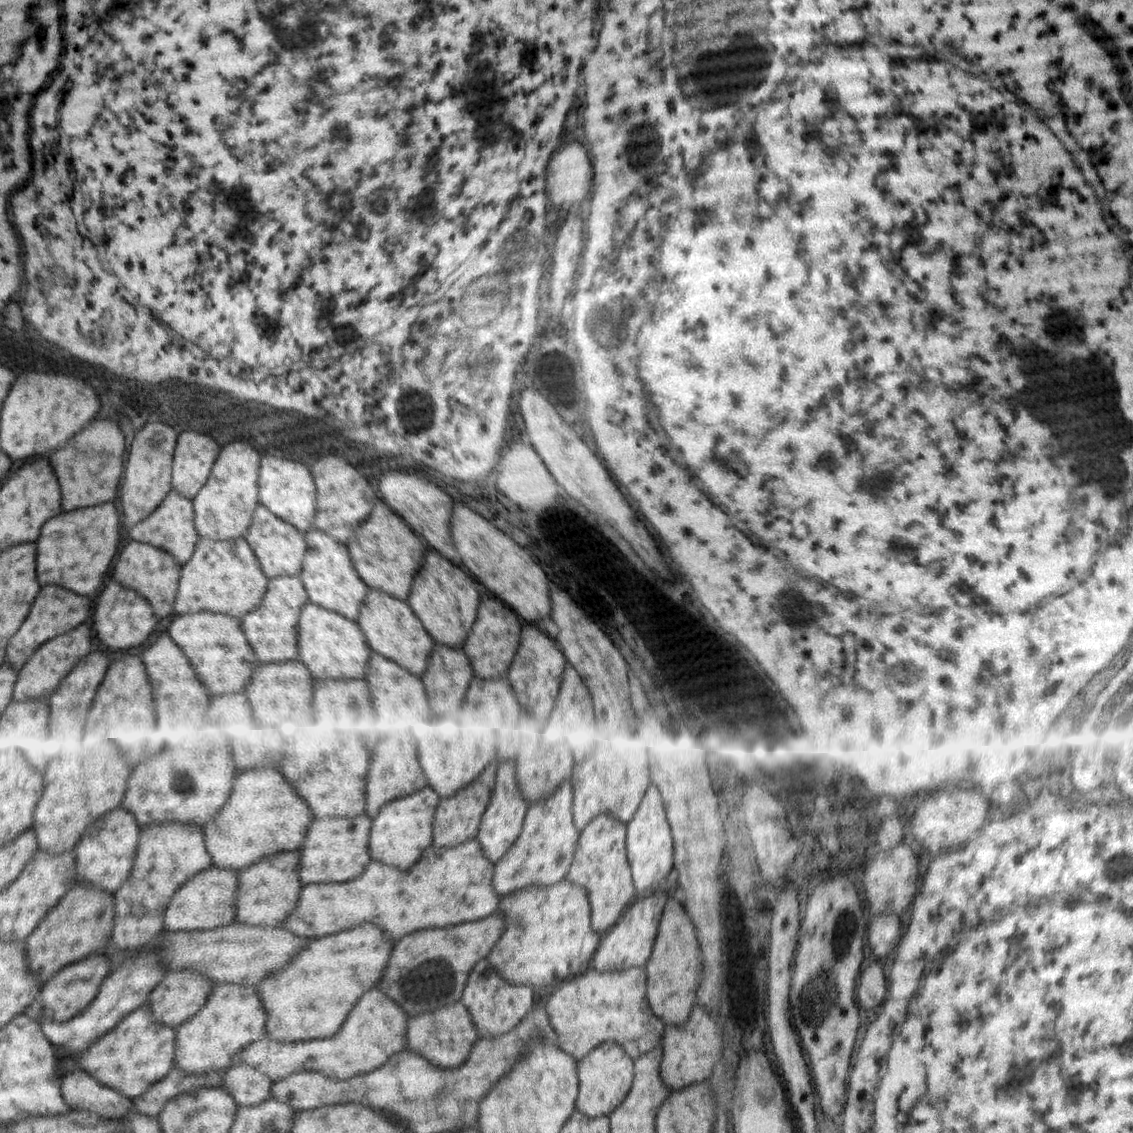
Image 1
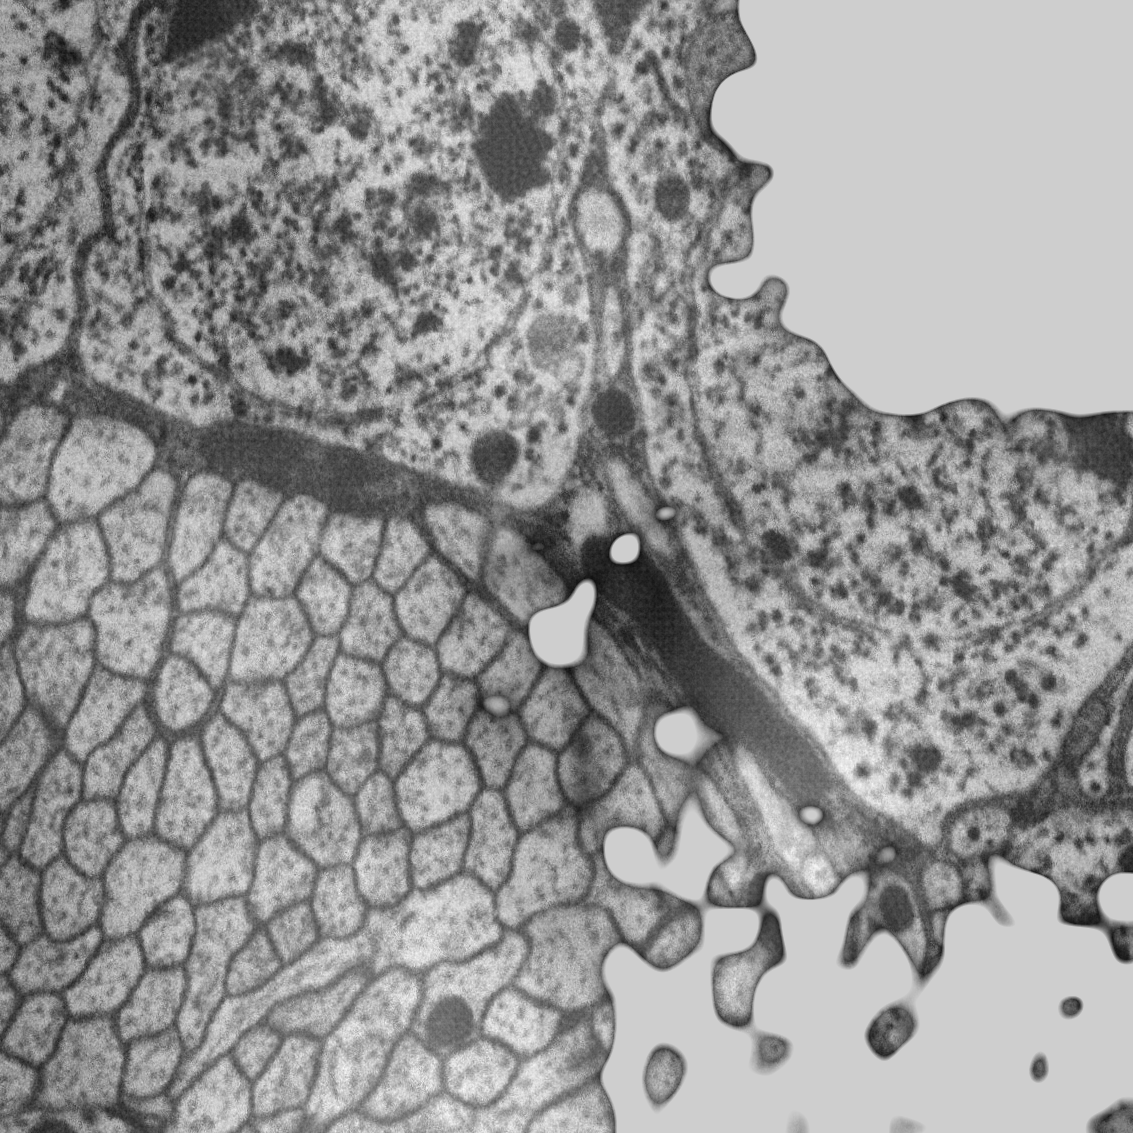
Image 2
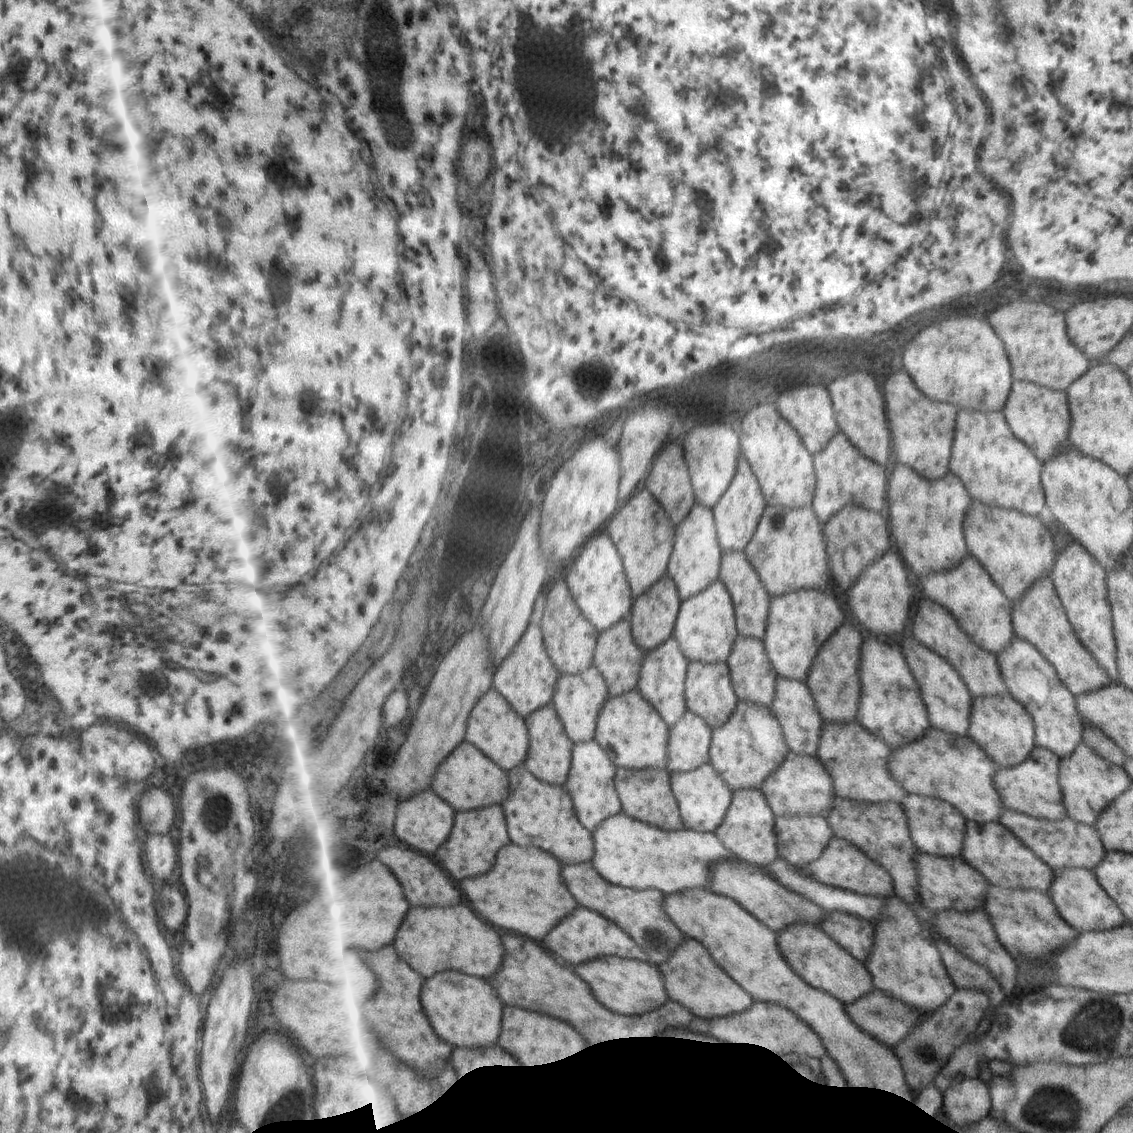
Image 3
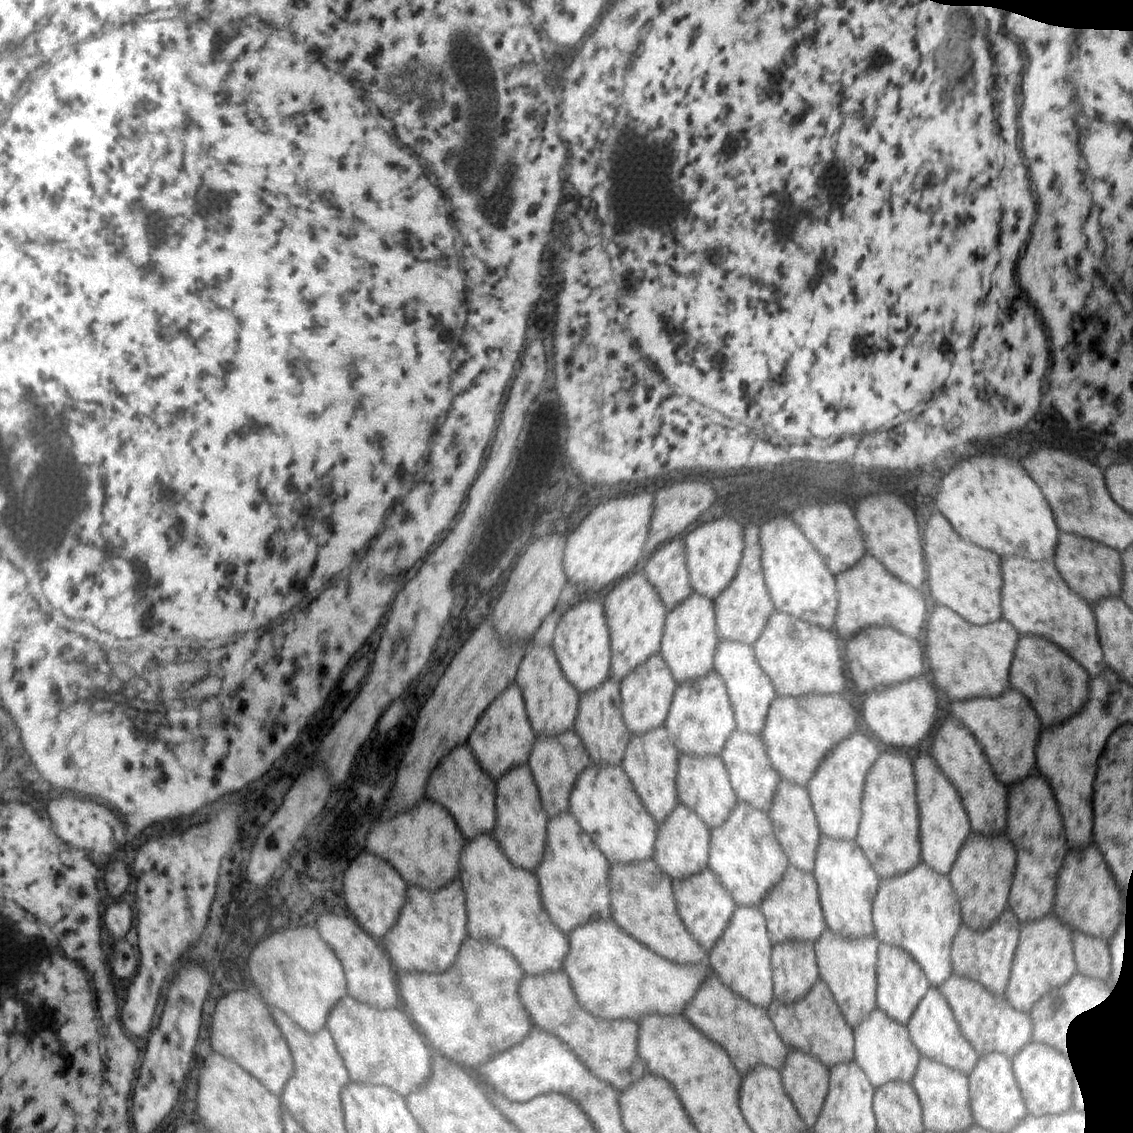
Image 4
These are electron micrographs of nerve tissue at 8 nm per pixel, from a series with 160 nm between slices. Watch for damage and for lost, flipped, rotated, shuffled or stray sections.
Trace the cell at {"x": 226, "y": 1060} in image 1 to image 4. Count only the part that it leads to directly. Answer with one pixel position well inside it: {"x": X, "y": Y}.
{"x": 767, "y": 1111}

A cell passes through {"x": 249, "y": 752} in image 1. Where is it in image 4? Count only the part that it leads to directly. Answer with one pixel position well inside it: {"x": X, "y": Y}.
{"x": 790, "y": 816}

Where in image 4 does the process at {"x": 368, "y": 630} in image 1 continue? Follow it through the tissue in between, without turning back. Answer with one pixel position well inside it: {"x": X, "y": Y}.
{"x": 645, "y": 694}

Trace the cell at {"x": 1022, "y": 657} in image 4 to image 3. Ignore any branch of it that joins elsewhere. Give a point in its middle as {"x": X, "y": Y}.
{"x": 1015, "y": 550}

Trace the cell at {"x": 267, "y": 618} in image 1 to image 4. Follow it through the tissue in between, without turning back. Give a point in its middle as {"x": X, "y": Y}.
{"x": 748, "y": 689}

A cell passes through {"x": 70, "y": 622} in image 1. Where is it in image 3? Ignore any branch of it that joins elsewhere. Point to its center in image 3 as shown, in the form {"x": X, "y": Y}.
{"x": 985, "y": 616}

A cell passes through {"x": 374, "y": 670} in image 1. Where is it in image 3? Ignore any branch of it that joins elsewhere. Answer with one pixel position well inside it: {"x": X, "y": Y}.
{"x": 661, "y": 674}

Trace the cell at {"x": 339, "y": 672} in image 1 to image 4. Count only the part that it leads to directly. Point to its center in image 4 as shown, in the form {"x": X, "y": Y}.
{"x": 698, "y": 718}

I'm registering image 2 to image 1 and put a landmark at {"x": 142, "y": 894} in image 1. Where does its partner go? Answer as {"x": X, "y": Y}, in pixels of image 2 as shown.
{"x": 202, "y": 980}

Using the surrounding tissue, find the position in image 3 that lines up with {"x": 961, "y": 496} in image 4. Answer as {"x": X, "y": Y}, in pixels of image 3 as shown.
{"x": 920, "y": 346}

